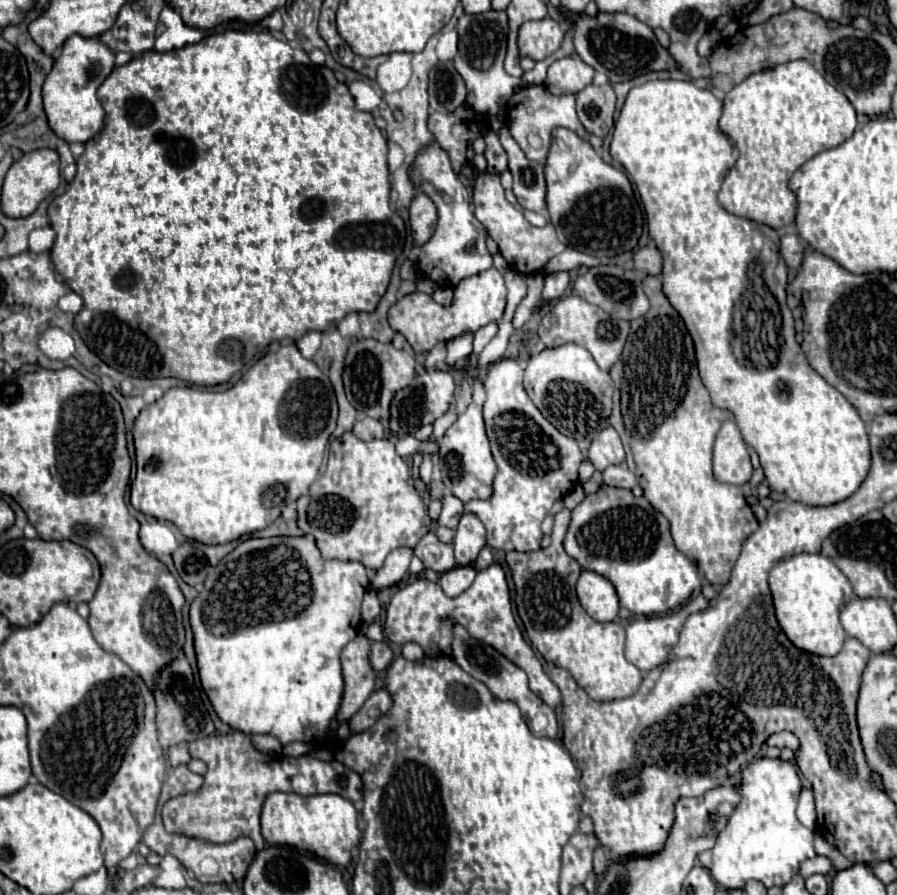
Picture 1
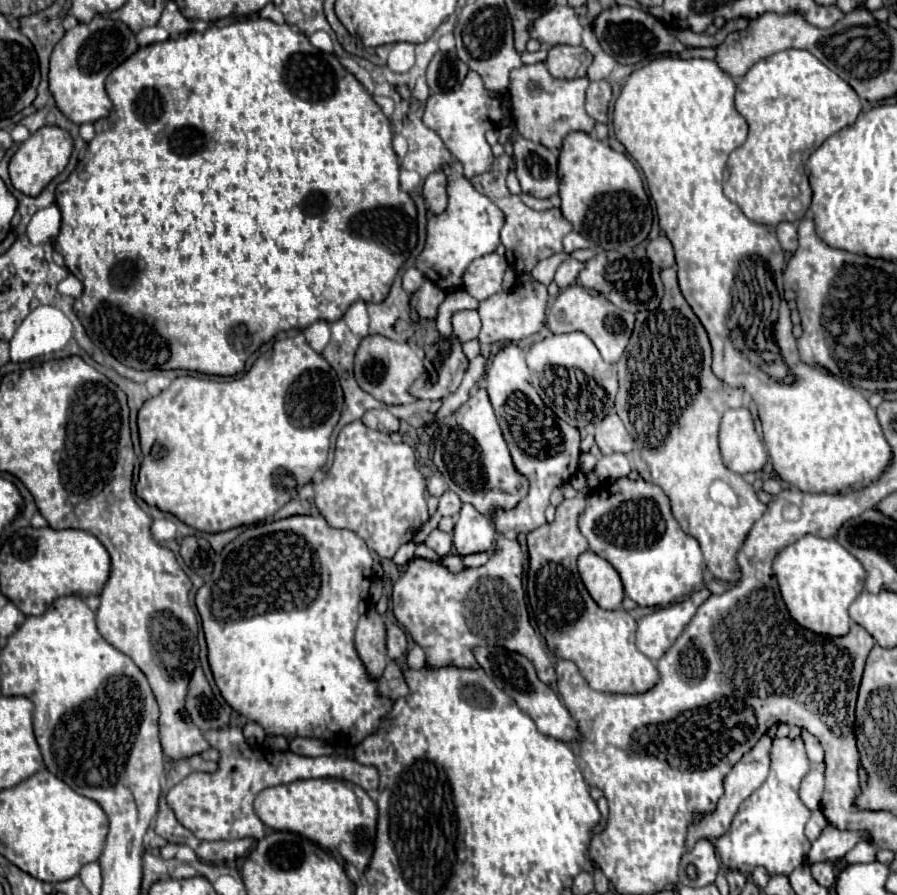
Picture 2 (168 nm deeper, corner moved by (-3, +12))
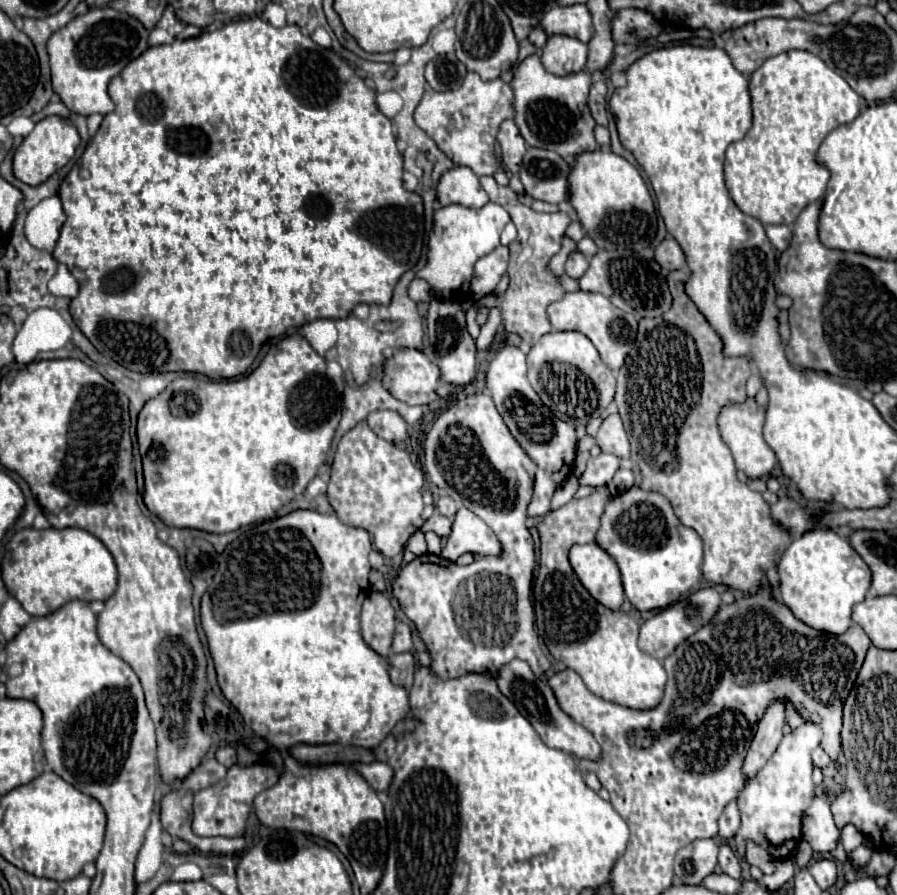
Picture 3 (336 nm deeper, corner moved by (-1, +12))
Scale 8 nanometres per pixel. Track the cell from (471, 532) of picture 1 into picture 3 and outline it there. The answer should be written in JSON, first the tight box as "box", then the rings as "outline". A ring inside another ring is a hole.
{"box":[442,508,502,562],"outline":[[[460,508],[456,512],[452,534],[448,536],[446,548],[442,550],[442,558],[454,562],[464,552],[480,556],[498,556],[498,552],[502,552],[502,544],[498,544],[498,538],[488,528],[488,524],[474,516],[474,512],[468,508]]]}

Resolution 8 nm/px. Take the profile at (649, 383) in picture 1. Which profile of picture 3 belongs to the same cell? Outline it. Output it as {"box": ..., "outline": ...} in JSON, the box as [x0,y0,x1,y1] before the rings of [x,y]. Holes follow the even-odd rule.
{"box":[614,266,792,592],"outline":[[[688,266],[670,272],[668,286],[674,298],[672,308],[660,318],[640,320],[634,350],[630,350],[624,366],[618,372],[618,388],[614,400],[630,436],[634,454],[632,458],[640,470],[638,486],[642,490],[664,494],[670,500],[678,520],[700,534],[704,542],[702,572],[708,582],[750,592],[752,588],[762,586],[764,572],[778,564],[782,552],[792,544],[792,536],[782,524],[772,518],[770,506],[764,502],[762,494],[750,490],[736,478],[734,458],[730,454],[730,448],[726,448],[720,438],[716,418],[722,406],[746,400],[746,380],[754,372],[754,366],[746,356],[724,356],[720,336],[684,292],[688,278]]]}

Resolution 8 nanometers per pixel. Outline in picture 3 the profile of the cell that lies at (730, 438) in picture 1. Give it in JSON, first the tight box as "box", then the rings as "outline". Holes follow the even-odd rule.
{"box":[718,398,776,478],"outline":[[[746,398],[740,404],[728,404],[720,410],[718,426],[724,442],[732,450],[732,456],[736,460],[736,468],[742,470],[748,478],[762,478],[772,472],[776,466],[776,454],[762,438],[762,426],[764,426],[764,408],[758,406],[754,398]]]}

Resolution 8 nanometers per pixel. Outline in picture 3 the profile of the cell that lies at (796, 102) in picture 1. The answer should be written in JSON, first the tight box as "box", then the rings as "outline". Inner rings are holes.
{"box":[724,50,860,226],"outline":[[[788,50],[788,52],[782,52],[778,56],[772,56],[768,58],[752,76],[750,76],[750,94],[752,94],[752,110],[754,110],[754,124],[752,128],[748,130],[748,134],[738,140],[738,142],[732,142],[726,150],[726,164],[724,164],[724,176],[726,176],[726,186],[730,190],[730,196],[732,200],[736,202],[736,206],[748,214],[748,216],[754,216],[756,220],[760,220],[764,226],[766,224],[786,224],[786,226],[792,226],[794,220],[798,218],[798,214],[812,202],[816,202],[818,198],[824,196],[826,192],[826,184],[828,184],[828,178],[830,178],[830,172],[824,168],[824,164],[816,162],[816,152],[822,144],[822,140],[826,138],[828,132],[832,132],[836,126],[840,124],[846,124],[846,122],[852,122],[858,112],[860,112],[860,96],[848,86],[848,82],[838,76],[834,70],[830,70],[818,56],[814,56],[812,52],[806,52],[806,50]]]}

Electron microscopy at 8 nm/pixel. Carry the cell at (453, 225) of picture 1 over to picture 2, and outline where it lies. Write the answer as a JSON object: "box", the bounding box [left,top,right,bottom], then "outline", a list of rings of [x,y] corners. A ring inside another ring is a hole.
{"box":[416,164,504,292],"outline":[[[444,164],[442,170],[448,176],[448,208],[428,220],[426,244],[416,260],[416,268],[436,286],[452,292],[462,286],[462,274],[468,264],[480,256],[494,252],[500,244],[504,214],[490,198],[474,190],[462,172],[454,170],[450,164]]]}

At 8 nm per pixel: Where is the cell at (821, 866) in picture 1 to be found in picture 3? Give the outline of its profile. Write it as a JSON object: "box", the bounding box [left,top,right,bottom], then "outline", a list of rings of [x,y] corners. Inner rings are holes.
{"box":[802,798,840,852],"outline":[[[814,798],[810,808],[804,812],[802,838],[812,846],[814,852],[830,852],[836,848],[840,830],[834,824],[830,802],[826,798]]]}

